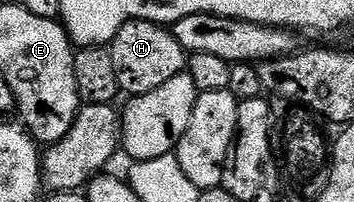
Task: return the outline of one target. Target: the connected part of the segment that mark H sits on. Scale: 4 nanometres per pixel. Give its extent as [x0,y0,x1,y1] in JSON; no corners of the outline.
[108,21,187,98]

